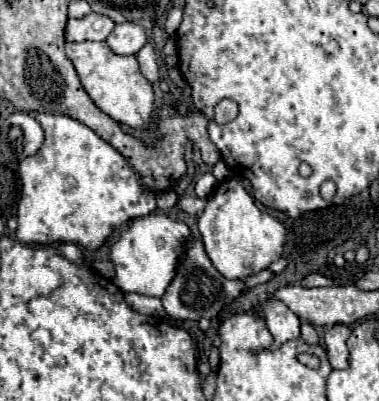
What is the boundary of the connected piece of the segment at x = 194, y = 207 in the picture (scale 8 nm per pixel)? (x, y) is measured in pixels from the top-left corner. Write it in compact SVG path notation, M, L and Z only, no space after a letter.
M180 197L178 203L176 203L176 207L178 207L180 211L192 213L192 215L200 213L200 211L204 209L204 205L206 205L206 201L200 199L200 197Z

